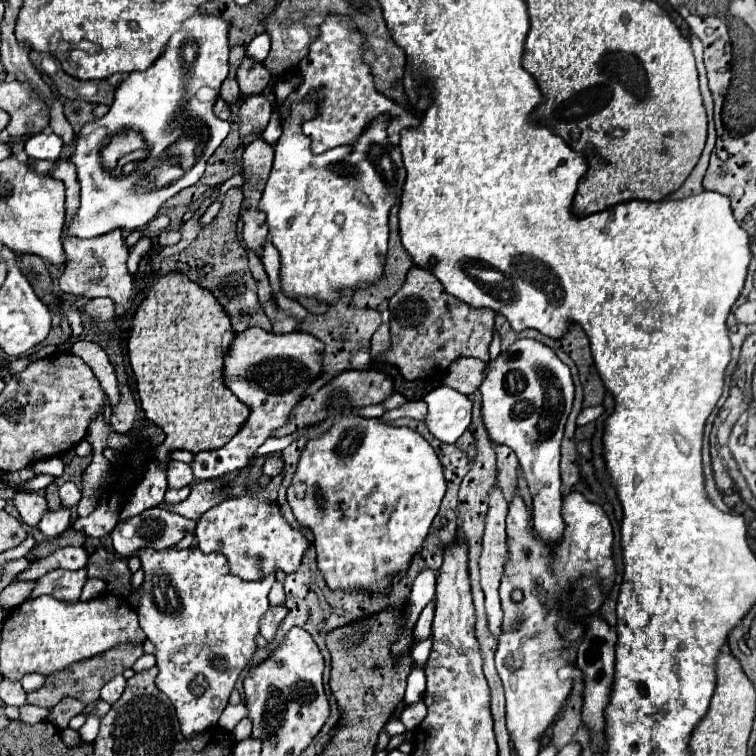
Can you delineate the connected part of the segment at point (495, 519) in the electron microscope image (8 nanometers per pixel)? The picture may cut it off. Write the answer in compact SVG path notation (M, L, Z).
M498 486L492 488L490 492L490 508L486 514L486 532L484 532L484 550L480 556L480 578L482 578L482 590L486 594L486 616L488 616L488 626L490 632L494 634L494 638L500 636L500 622L502 622L502 608L500 608L500 596L498 596L498 588L500 588L500 578L502 578L502 570L504 570L504 562L508 558L508 546L506 546L506 514L508 514L508 504L500 492Z

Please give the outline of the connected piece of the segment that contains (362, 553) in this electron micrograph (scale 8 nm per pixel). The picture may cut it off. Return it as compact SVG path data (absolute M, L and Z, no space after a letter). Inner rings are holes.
M342 412L328 432L308 440L304 446L288 488L288 502L298 522L314 532L318 568L330 590L366 588L370 592L386 592L392 576L408 570L412 556L420 550L444 494L442 466L432 446L418 432L388 426L378 418Z

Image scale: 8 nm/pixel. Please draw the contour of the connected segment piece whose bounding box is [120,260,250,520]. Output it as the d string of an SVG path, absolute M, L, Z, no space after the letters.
M146 260L140 262L136 280L146 286L146 296L134 316L128 356L136 376L142 410L148 420L164 430L166 442L152 450L152 460L122 508L120 520L156 508L168 489L166 470L170 450L216 450L240 430L250 410L222 382L222 360L234 338L230 318L212 292L182 274L150 276Z

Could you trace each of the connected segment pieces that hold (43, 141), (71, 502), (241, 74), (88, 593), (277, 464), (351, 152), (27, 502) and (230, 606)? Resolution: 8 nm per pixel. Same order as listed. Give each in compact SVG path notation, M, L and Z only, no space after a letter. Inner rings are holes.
M40 132L34 134L26 142L26 154L34 160L58 160L62 150L62 138L56 136L54 132Z
M66 482L60 486L60 500L62 500L62 506L76 506L82 498L82 492L76 488L74 482Z
M244 58L240 68L238 68L238 84L240 92L250 96L250 94L262 94L264 88L270 82L270 72L264 68L262 62L256 62L252 58Z
M90 578L87 580L86 584L84 585L80 600L88 601L92 598L96 598L96 596L100 596L107 590L107 584L100 579L97 578Z
M268 456L264 462L264 474L266 476L278 476L284 470L284 462L280 456Z
M312 92L304 100L290 104L288 118L282 122L282 136L274 146L274 166L260 200L260 210L266 212L272 244L278 248L282 258L282 292L288 298L310 296L318 302L336 302L346 288L370 286L380 278L388 251L389 212L400 198L406 170L402 166L400 148L388 144L388 114L374 118L356 142L336 146L322 154L312 154L310 138L302 134L300 126L318 112L318 92Z
M16 492L12 498L20 518L28 524L28 526L38 526L42 514L48 510L46 506L46 498L38 492Z
M200 548L140 550L138 558L144 570L144 582L140 586L136 612L140 628L156 646L156 686L174 704L184 736L204 732L218 724L218 718L228 704L228 696L234 690L240 672L248 666L250 658L256 652L254 636L258 634L260 618L268 610L268 592L276 578L274 574L270 574L258 582L242 580L228 570L224 554L204 554Z

